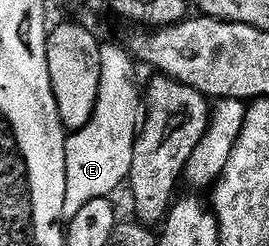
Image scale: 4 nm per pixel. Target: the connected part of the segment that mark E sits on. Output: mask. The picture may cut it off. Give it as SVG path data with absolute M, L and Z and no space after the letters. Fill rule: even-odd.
M102 46L100 52L100 92L96 100L96 108L92 112L92 120L84 128L73 131L66 139L66 191L64 192L64 219L69 220L89 204L91 200L110 198L113 190L123 189L129 179L132 168L132 148L138 138L140 129L140 111L144 102L140 97L140 82L134 75L136 62L125 49L118 46Z

